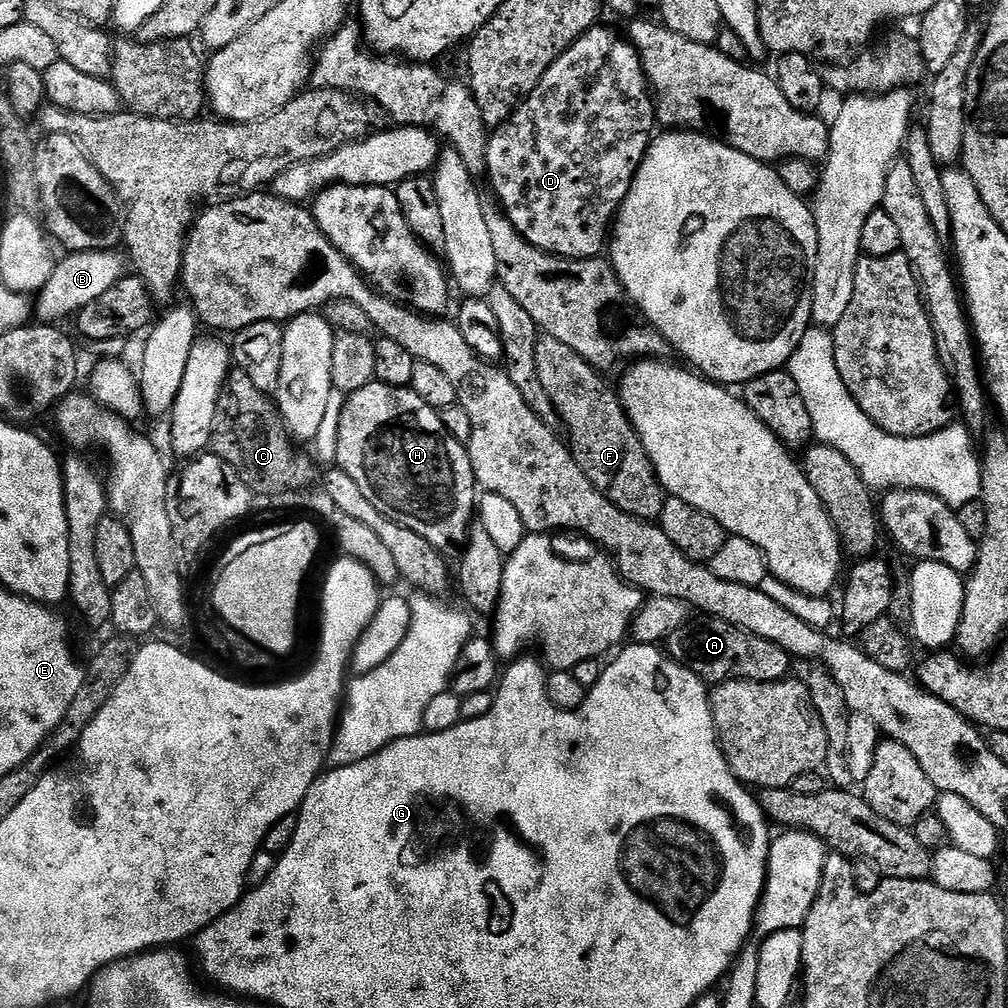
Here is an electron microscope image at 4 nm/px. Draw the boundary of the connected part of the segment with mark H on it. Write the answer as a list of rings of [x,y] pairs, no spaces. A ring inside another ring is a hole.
[[[373,382],[362,386],[362,390],[347,393],[346,399],[341,403],[341,417],[338,419],[337,456],[335,463],[342,470],[346,470],[346,474],[350,474],[350,478],[354,478],[354,483],[364,491],[367,500],[374,505],[374,510],[382,510],[382,514],[386,514],[386,518],[406,526],[406,530],[414,530],[414,534],[426,538],[426,542],[430,542],[430,546],[434,546],[442,553],[451,554],[452,551],[455,553],[457,550],[463,549],[464,545],[467,544],[468,527],[471,526],[474,513],[478,508],[478,485],[476,475],[472,469],[472,463],[468,457],[468,449],[465,445],[458,443],[448,433],[440,417],[440,412],[435,408],[426,406],[426,402],[422,402],[422,398],[418,398],[418,394],[414,394],[411,387],[395,388],[394,386],[386,386],[379,382]]]

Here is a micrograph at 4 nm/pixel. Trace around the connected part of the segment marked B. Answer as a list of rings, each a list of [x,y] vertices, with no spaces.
[[[119,251],[110,252],[68,252],[63,258],[57,259],[56,269],[50,274],[50,282],[46,282],[46,286],[40,289],[34,300],[34,312],[41,321],[44,322],[64,322],[69,318],[75,317],[83,308],[90,306],[90,302],[94,302],[102,294],[106,294],[106,290],[110,290],[110,286],[114,286],[126,275],[126,260]]]

